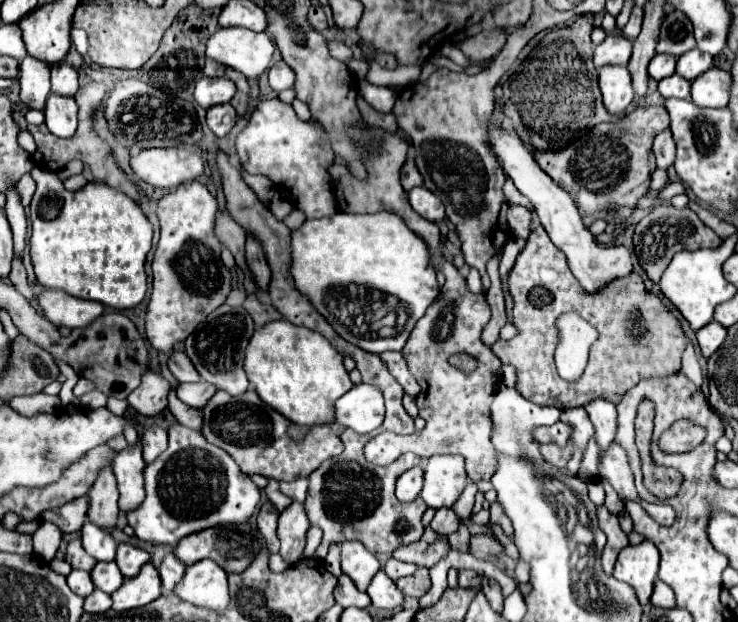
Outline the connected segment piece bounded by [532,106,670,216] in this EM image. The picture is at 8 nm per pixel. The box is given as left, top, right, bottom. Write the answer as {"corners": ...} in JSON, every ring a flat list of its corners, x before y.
{"corners":[[638,106,618,122,590,128,558,152,532,150,532,154,538,166,570,194,580,214,592,216,606,210,606,200,616,208,634,208,638,198,648,192,650,176,654,170,652,140,668,124,670,120,664,106]]}

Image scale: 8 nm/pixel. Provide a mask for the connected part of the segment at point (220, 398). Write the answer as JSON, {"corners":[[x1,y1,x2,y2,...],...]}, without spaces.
{"corners":[[248,390,240,396,230,396,226,392,216,392,212,400,202,410,204,414,204,438,210,444,224,448,240,466,244,474,262,474,274,480,296,480,308,478,324,460,338,456,342,452,340,438,332,432,330,426,316,426,310,430,304,442,292,442,288,438,290,422,266,406,256,392]]}

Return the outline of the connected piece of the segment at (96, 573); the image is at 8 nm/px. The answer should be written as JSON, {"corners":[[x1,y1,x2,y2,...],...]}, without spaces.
{"corners":[[98,562,94,566,94,570,90,572,90,576,92,576,94,586,102,592,108,592,108,594,112,594,124,582,116,562]]}

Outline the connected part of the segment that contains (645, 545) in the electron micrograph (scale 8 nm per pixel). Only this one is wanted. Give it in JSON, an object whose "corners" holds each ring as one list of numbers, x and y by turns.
{"corners":[[642,542,638,546,626,546,618,554,614,566,614,578,626,582,634,588,642,606,650,602,650,594,656,582,660,552,652,542]]}

